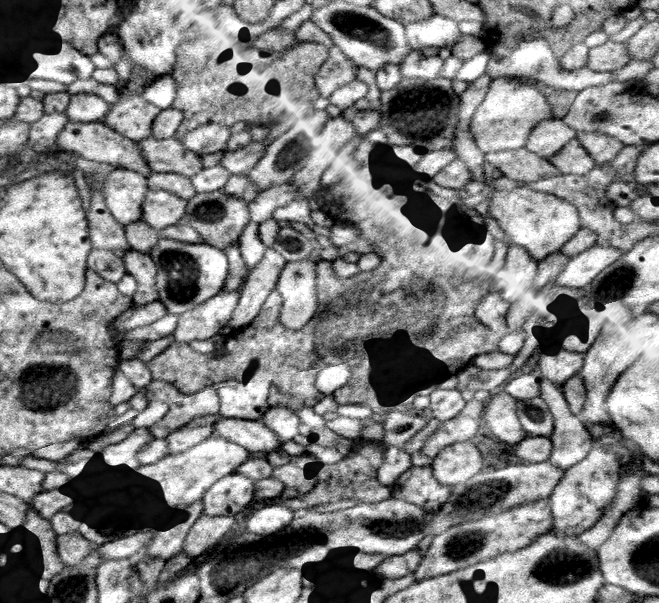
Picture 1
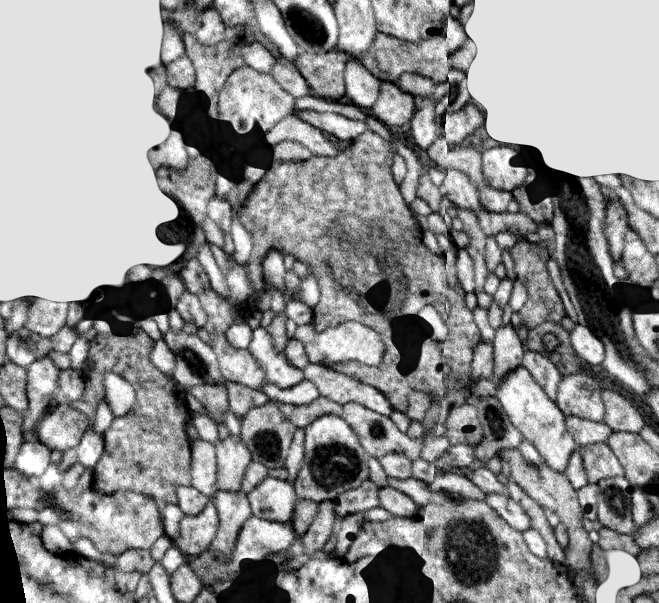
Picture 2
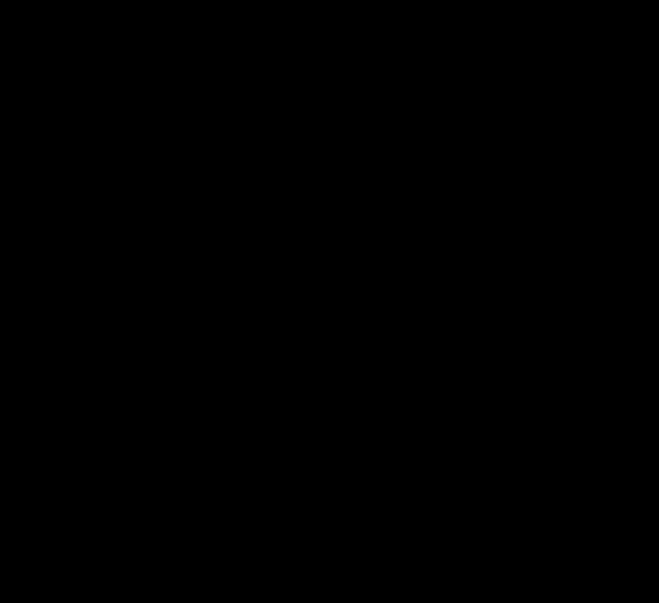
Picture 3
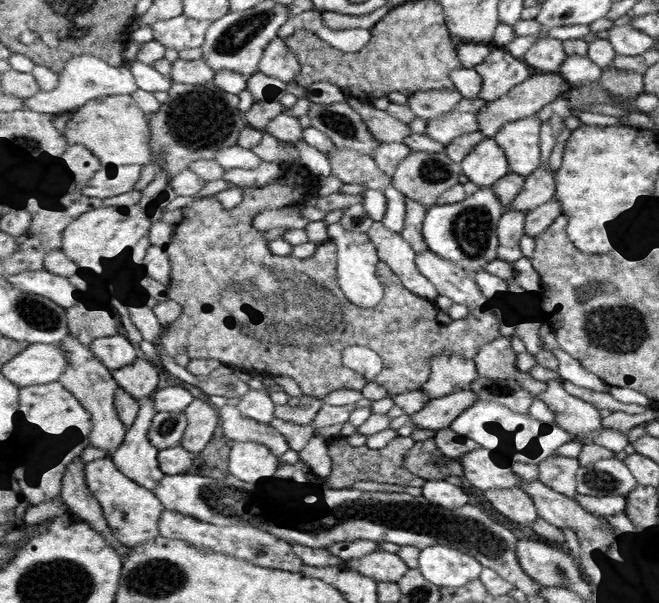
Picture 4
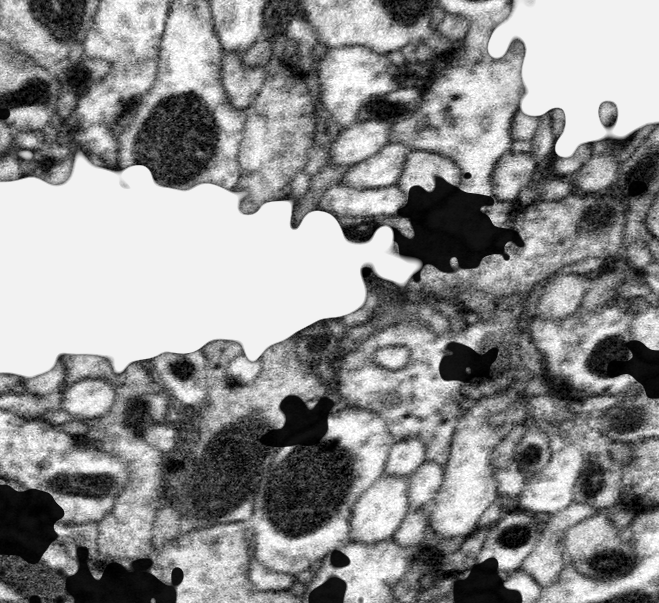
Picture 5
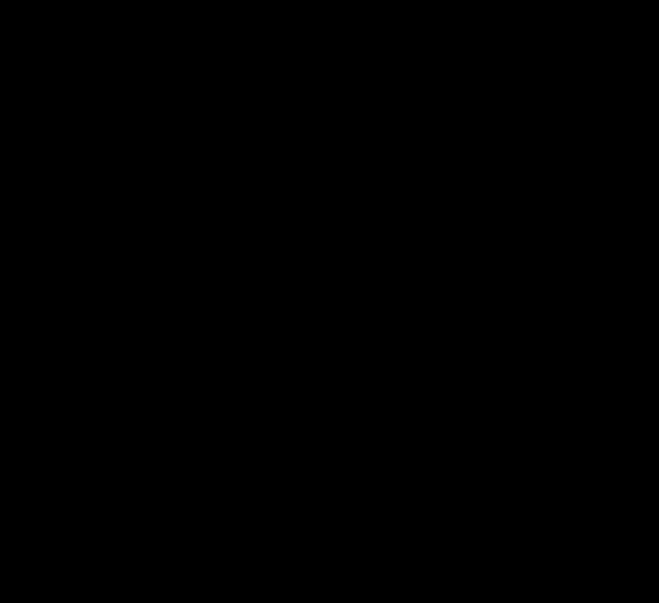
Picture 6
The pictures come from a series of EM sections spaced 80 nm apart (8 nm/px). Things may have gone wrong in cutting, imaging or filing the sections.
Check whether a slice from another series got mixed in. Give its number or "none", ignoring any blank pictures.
5

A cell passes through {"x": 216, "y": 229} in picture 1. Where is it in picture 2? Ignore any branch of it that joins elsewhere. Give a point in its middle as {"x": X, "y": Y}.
{"x": 268, "y": 435}

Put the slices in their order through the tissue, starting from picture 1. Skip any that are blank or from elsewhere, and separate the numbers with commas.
1, 4, 2

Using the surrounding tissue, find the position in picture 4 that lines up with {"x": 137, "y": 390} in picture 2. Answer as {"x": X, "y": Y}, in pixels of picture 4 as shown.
{"x": 346, "y": 56}

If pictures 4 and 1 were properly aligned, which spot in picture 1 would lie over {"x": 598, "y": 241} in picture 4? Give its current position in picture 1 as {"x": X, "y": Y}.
{"x": 57, "y": 296}

